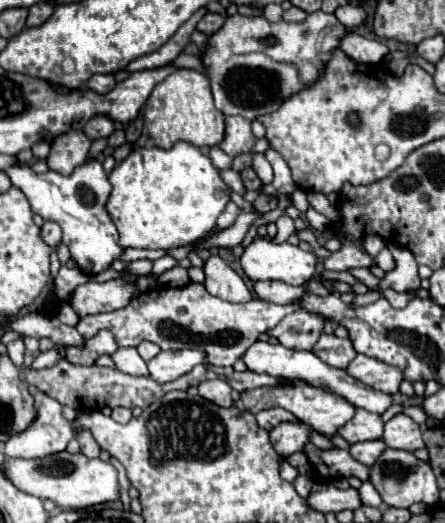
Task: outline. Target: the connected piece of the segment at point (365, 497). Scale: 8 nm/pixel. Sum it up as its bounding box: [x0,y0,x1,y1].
[358,481,382,507]

